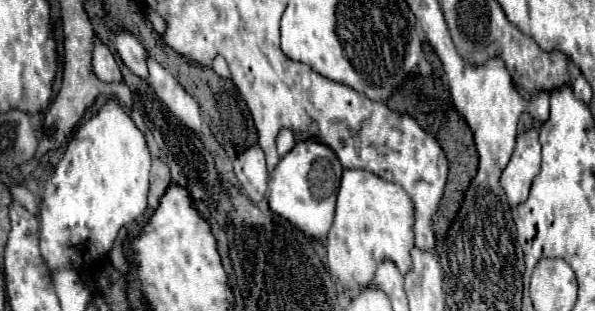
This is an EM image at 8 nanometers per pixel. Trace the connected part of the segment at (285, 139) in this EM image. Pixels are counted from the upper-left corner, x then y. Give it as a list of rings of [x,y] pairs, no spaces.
[[[282,128],[280,134],[278,134],[278,138],[276,138],[276,144],[278,144],[278,154],[280,154],[280,158],[286,156],[286,154],[294,148],[294,144],[296,144],[296,138],[294,138],[292,130]]]

